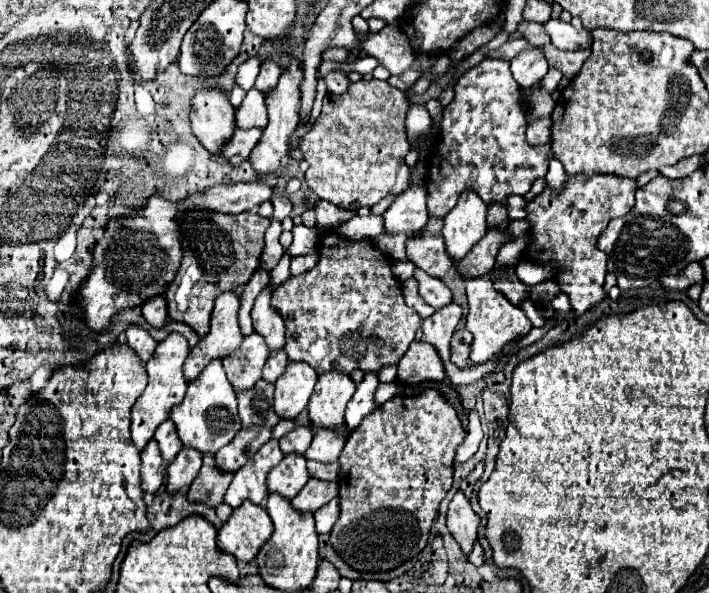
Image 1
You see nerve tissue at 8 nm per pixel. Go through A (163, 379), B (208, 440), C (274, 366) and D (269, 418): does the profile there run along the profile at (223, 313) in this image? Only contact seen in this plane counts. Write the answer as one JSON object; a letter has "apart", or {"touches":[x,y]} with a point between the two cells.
{"A":{"touches":[183,366]},"B":{"touches":[204,367]},"C":"apart","D":"apart"}

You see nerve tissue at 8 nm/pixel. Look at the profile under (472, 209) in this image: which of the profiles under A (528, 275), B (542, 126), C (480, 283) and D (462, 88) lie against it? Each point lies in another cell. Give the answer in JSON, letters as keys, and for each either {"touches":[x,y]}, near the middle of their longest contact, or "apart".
{"A":"apart","B":"apart","C":"apart","D":{"touches":[462,194]}}

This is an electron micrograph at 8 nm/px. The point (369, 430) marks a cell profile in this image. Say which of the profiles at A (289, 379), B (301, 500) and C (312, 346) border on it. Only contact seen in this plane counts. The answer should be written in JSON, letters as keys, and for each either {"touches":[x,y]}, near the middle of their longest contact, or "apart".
{"A":"apart","B":{"touches":[338,488]},"C":"apart"}

